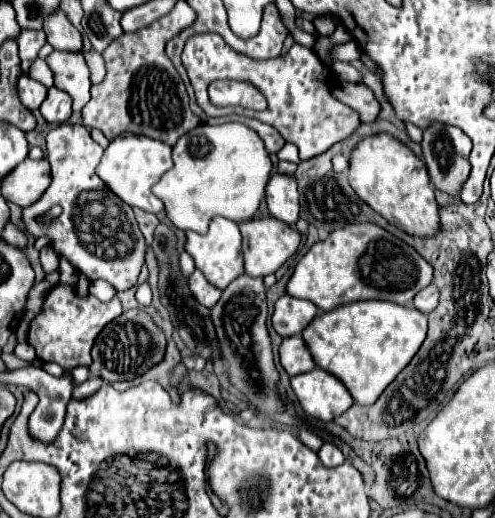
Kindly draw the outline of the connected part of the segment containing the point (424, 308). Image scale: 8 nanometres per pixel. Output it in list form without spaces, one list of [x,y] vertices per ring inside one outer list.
[[[433,283],[415,295],[415,307],[421,313],[431,313],[437,305],[439,305],[439,289]]]

